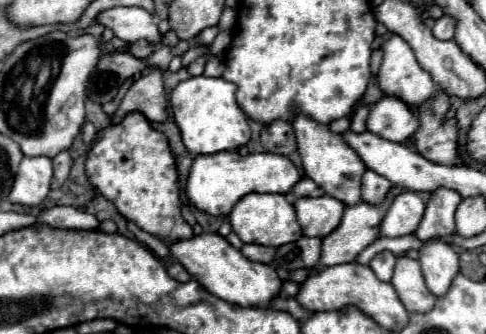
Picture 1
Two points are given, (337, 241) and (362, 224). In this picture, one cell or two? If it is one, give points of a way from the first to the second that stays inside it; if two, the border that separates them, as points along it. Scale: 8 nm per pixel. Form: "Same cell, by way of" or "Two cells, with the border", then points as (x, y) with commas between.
Same cell, by way of (348, 229)

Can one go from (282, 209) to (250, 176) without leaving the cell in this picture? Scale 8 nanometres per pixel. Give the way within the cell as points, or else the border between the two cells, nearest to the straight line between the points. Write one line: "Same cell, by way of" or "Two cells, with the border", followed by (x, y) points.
Two cells, with the border (227, 217), (231, 214), (237, 201), (249, 193), (257, 192), (288, 196)

